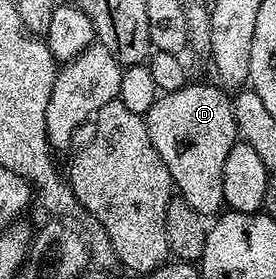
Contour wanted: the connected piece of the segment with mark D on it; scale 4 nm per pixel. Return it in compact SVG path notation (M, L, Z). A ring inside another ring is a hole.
M192 84L158 95L143 119L151 144L167 166L178 195L207 218L224 205L222 168L239 133L230 95L215 84Z

